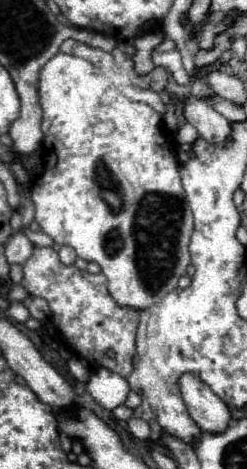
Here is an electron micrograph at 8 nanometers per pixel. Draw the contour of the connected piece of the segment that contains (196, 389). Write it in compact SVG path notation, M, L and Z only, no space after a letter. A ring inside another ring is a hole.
M183 374L179 378L179 390L191 418L203 432L209 430L209 434L213 434L213 430L225 430L225 426L229 426L231 412L227 404L215 396L213 390L209 390L209 386L205 386L197 376Z

